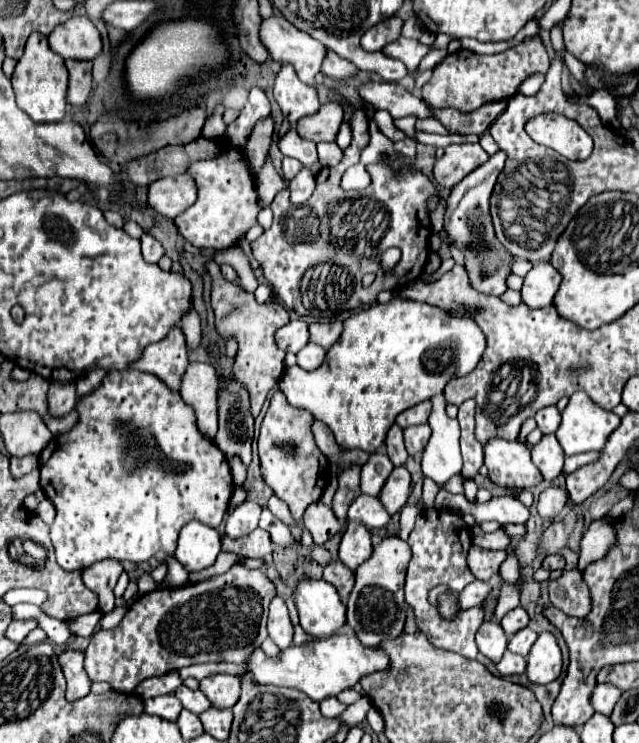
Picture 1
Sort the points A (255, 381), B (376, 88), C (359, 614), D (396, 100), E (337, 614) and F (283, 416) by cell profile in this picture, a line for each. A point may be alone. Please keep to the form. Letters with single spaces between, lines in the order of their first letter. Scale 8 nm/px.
A
B D
C
E
F

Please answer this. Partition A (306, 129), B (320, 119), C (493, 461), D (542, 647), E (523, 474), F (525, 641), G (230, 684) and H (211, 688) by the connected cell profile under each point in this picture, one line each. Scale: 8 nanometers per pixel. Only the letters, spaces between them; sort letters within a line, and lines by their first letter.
A B
C E
D
F
G H

